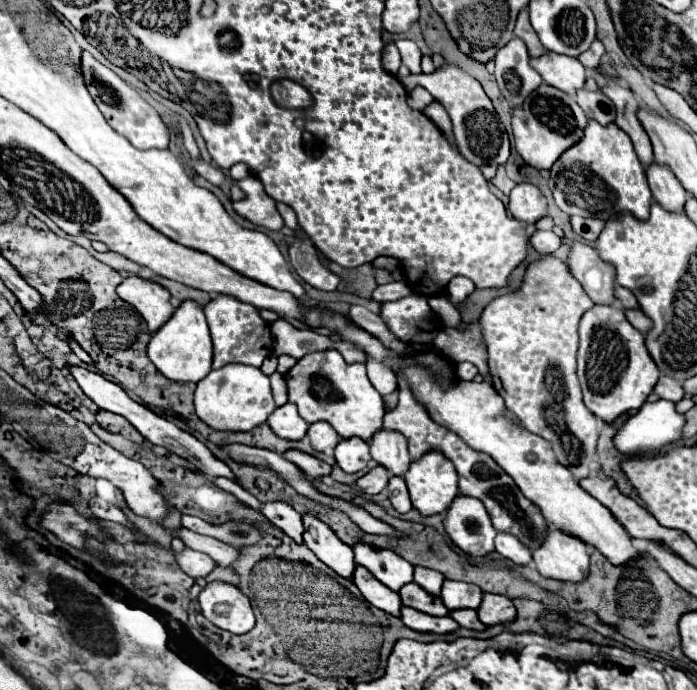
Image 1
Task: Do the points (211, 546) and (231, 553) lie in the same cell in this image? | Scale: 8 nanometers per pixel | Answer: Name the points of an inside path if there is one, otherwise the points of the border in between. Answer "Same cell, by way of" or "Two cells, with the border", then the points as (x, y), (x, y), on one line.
Same cell, by way of (221, 553)

